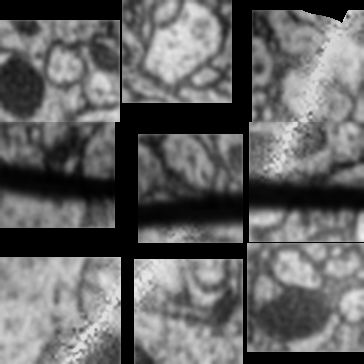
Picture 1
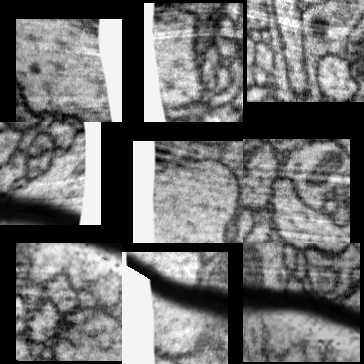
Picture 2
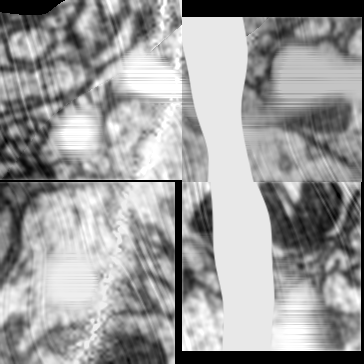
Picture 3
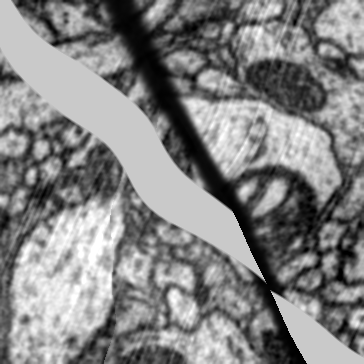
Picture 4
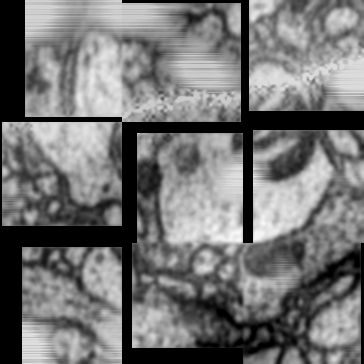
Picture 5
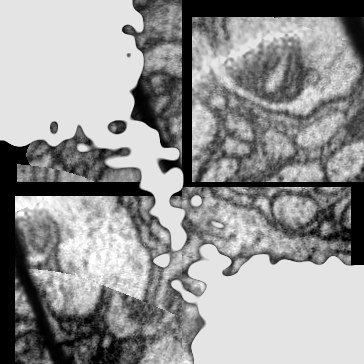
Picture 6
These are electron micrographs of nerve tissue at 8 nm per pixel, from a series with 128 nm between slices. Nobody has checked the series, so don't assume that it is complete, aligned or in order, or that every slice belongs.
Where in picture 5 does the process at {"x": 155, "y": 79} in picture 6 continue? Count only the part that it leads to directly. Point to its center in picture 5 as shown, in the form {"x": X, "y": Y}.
{"x": 209, "y": 289}

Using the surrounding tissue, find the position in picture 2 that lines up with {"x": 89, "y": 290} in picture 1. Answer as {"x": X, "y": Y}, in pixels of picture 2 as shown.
{"x": 58, "y": 110}

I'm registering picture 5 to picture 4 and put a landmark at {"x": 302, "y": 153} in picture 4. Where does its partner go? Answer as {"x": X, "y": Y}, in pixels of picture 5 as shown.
{"x": 294, "y": 196}

